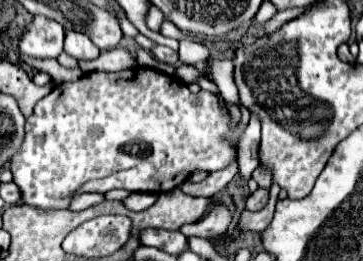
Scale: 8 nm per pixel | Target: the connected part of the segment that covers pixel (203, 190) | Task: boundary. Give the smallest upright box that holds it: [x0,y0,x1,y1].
[179,164,238,198]

